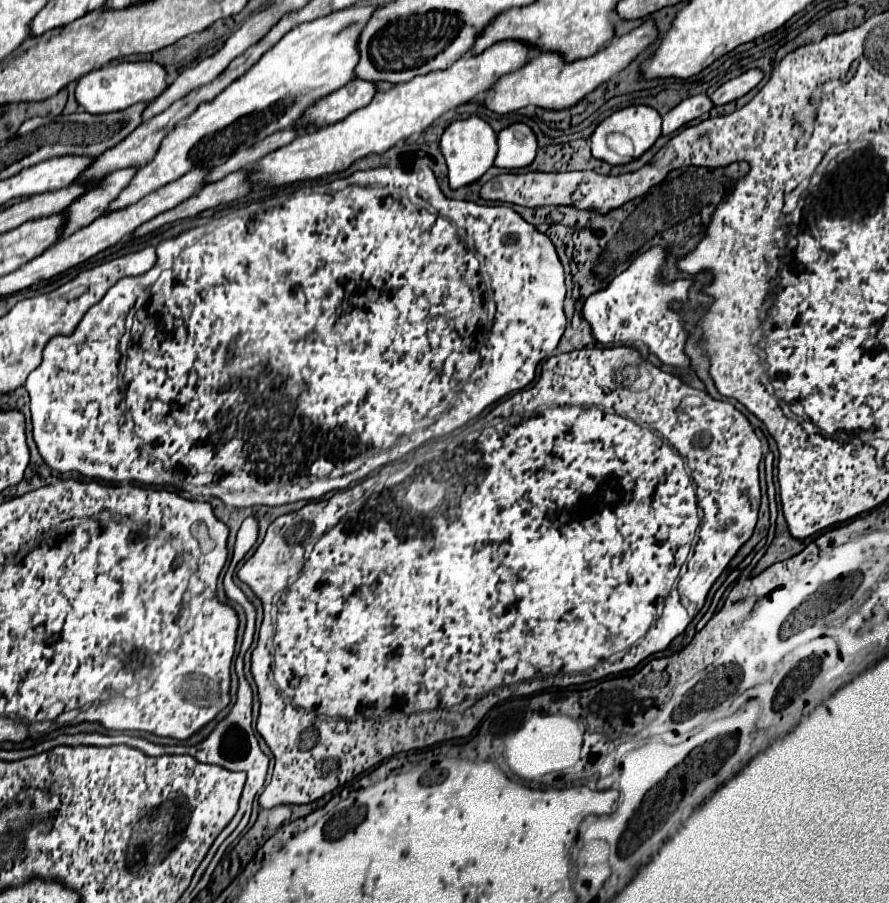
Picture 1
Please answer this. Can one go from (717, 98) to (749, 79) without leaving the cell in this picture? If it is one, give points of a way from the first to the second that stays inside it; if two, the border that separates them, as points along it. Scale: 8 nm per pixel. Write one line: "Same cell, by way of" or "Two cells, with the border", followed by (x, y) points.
Same cell, by way of (719, 100)

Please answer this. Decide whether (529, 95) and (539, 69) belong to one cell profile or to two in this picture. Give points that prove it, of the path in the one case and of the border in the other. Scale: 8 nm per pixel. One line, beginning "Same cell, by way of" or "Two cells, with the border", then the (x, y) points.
Same cell, by way of (531, 83)

